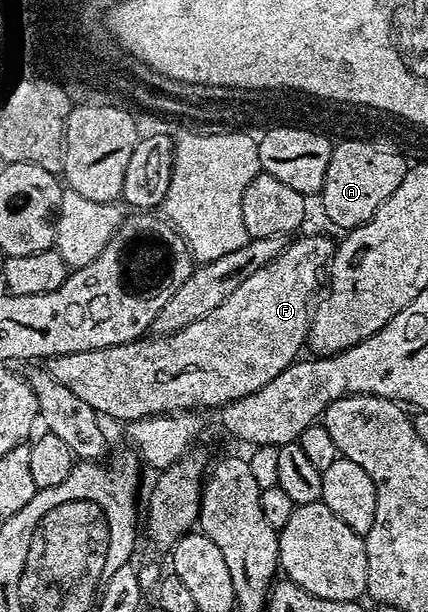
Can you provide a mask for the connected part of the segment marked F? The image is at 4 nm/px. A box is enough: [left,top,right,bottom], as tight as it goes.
[48,235,335,421]

